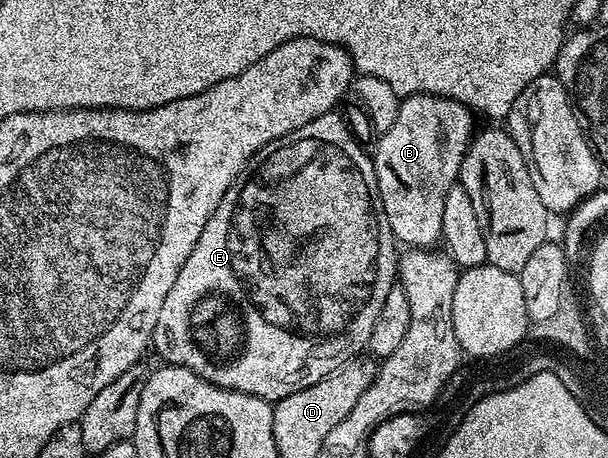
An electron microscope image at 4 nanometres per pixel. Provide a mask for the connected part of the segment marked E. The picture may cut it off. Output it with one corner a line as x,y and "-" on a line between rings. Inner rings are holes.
340,111
328,112
259,149
227,194
223,194
215,214
211,214
207,226
203,226
195,250
187,254
187,262
183,262
179,278
175,278
175,286
171,286
167,298
163,298
163,310
159,310
159,322
155,322
153,331
152,351
157,351
166,365
191,370
199,374
199,378
220,388
251,394
270,402
282,400
287,394
295,394
295,390
315,386
319,378
327,378
331,370
366,351
375,318
379,318
379,310
383,310
383,301
387,299
387,290
394,288
398,279
398,263
399,245
393,239
393,231
379,198
370,153
353,139

